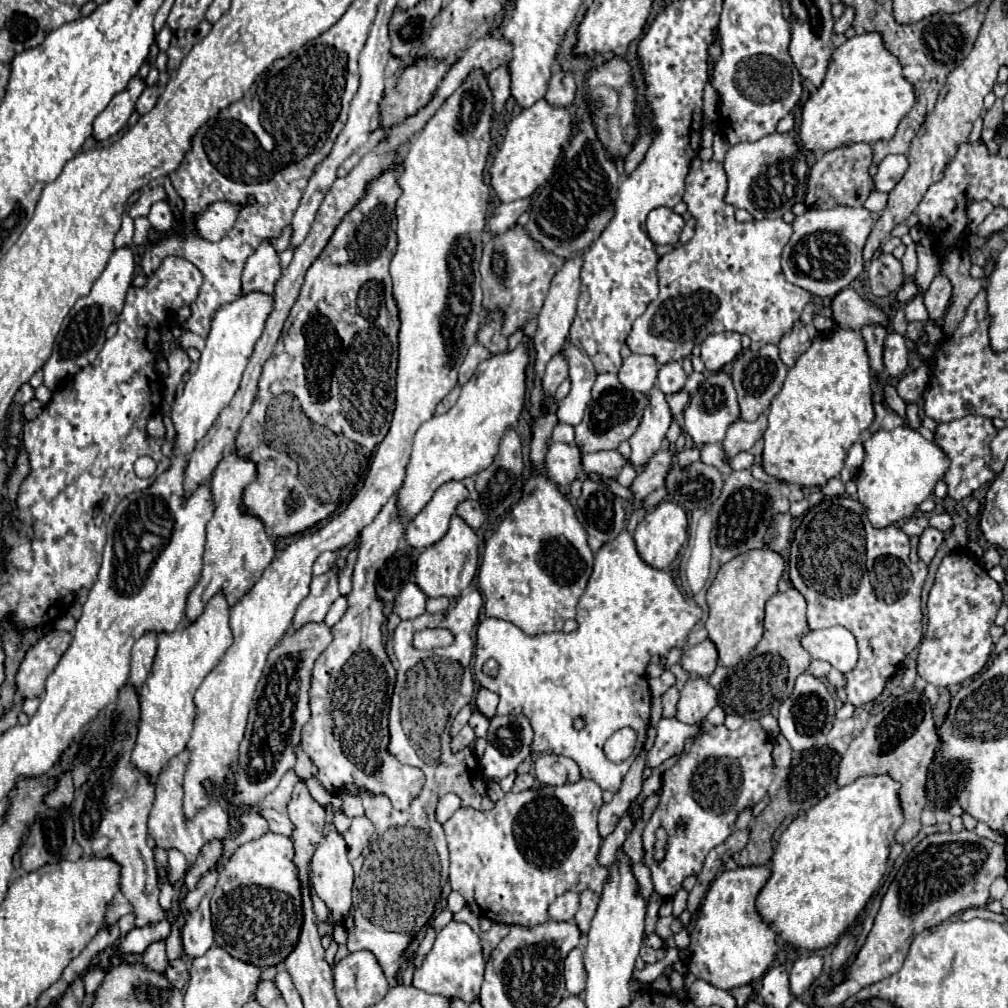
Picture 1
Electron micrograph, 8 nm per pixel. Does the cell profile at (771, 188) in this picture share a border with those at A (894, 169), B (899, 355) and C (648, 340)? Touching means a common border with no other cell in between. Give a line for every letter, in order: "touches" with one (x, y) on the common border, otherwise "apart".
A: apart
B: apart
C: touches (727, 187)

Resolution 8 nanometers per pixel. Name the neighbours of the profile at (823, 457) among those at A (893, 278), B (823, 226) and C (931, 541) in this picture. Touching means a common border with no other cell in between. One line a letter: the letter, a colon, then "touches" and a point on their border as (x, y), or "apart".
A: apart
B: apart
C: apart

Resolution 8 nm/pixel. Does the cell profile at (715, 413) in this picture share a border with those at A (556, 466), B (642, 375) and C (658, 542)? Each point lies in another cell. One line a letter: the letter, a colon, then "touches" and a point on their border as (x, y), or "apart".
A: apart
B: apart
C: apart

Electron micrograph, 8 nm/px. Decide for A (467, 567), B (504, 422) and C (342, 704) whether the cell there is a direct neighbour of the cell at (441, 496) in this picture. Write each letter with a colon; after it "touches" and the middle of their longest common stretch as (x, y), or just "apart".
A: touches (442, 536)
B: touches (433, 495)
C: touches (405, 529)

